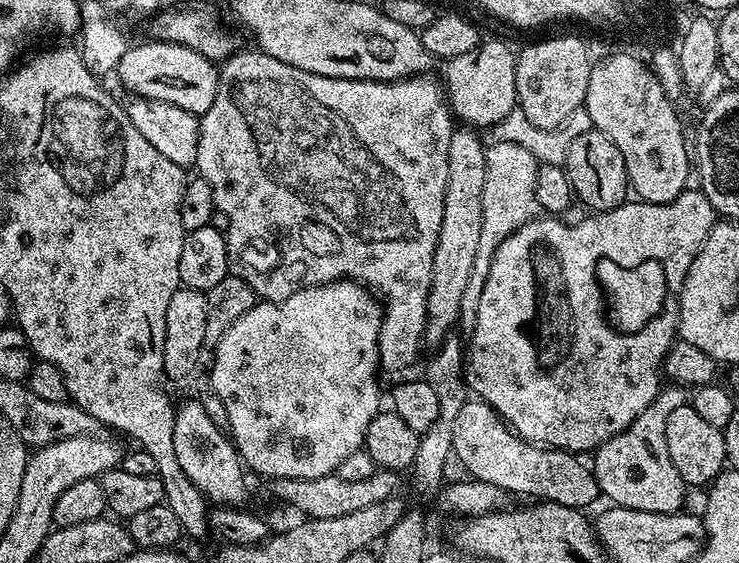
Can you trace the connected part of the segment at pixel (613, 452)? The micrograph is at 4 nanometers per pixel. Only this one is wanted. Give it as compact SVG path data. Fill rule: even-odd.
M680 386L661 387L660 393L618 434L595 449L590 460L594 478L600 487L600 496L615 507L630 510L646 510L654 514L670 514L685 507L686 485L682 474L678 474L666 447L666 418L686 402L685 389Z

